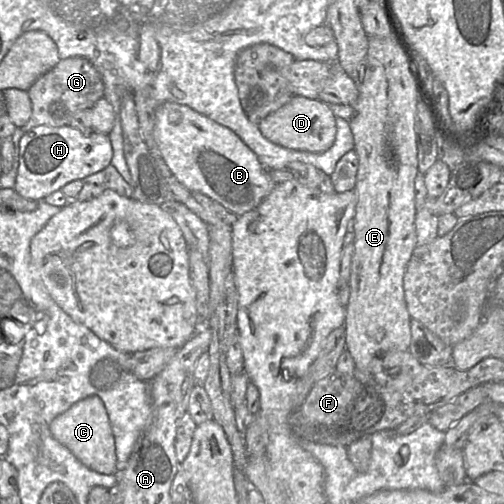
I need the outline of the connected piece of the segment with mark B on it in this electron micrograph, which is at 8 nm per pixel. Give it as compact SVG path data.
M160 104L155 110L154 137L164 162L180 184L217 202L236 216L256 208L275 187L268 174L270 169L261 165L255 153L232 130L186 105Z

